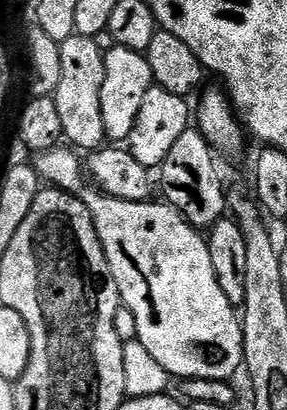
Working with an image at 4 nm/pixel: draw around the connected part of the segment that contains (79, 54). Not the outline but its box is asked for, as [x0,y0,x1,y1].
[53,34,107,153]

